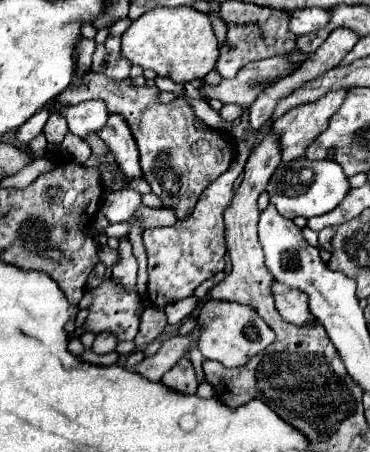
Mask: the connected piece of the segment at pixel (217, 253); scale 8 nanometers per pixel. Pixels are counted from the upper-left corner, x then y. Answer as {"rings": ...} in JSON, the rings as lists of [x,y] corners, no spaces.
{"rings":[[[237,140],[235,160],[231,162],[231,168],[211,184],[203,196],[199,198],[193,214],[181,222],[175,222],[167,228],[149,228],[143,232],[143,242],[149,258],[149,286],[147,296],[157,308],[165,308],[167,304],[193,296],[195,288],[205,282],[207,278],[215,276],[217,272],[223,272],[225,268],[225,224],[223,224],[223,210],[231,202],[233,196],[233,184],[235,178],[243,172],[243,166],[251,154],[251,148],[247,142]]]}

